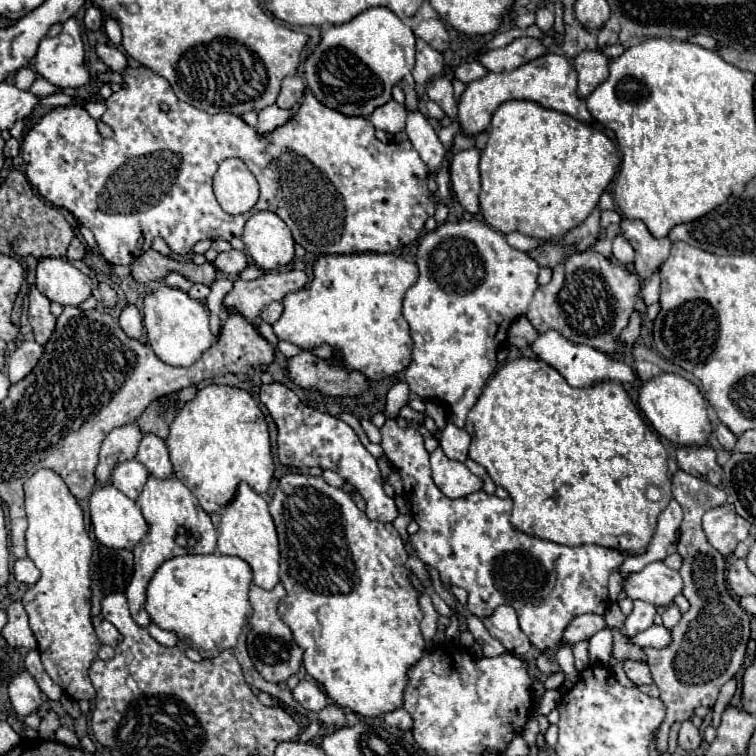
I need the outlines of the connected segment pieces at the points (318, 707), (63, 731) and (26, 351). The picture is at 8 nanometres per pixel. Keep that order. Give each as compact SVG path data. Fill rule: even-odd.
M302 679L296 687L294 687L294 691L292 691L292 695L294 695L294 699L302 705L302 707L306 707L308 711L322 711L324 707L326 707L326 693L318 687L318 683L314 683L314 681L306 681L306 679Z
M60 727L60 729L56 731L56 741L58 741L58 743L64 743L64 745L68 745L68 747L74 747L74 749L80 747L80 741L78 741L76 733L70 731L70 729L66 729L66 727Z
M22 341L18 349L8 357L8 379L10 383L22 381L38 363L44 347L36 341Z

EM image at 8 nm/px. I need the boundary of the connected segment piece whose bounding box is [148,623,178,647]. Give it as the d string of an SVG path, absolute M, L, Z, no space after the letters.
M150 623L150 625L148 625L148 631L150 631L150 635L152 635L160 645L164 645L164 647L174 647L176 641L178 641L178 637L176 637L174 631L160 629L156 623Z

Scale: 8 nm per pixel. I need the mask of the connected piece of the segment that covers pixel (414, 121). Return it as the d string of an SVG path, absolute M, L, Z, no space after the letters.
M410 111L404 131L408 131L408 139L412 141L424 163L430 167L430 171L436 173L444 159L444 145L440 143L430 121L420 111Z

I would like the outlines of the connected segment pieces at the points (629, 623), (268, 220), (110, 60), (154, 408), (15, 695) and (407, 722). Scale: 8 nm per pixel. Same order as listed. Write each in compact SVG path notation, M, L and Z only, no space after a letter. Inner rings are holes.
M634 601L634 609L632 613L626 617L624 623L624 631L628 637L634 637L636 633L648 629L654 623L654 615L656 615L656 607L652 603L644 603L644 601Z
M258 211L244 225L246 253L264 271L288 267L294 261L294 239L286 223L272 211Z
M98 45L98 47L96 47L96 53L98 53L98 57L100 57L112 71L122 73L122 71L128 67L126 55L124 55L120 49L112 47L112 45Z
M186 387L182 391L164 395L156 401L152 401L146 411L136 419L136 425L140 427L142 433L154 433L160 439L168 437L168 427L172 425L174 417L182 411L182 407L194 399L196 395L196 387Z
M22 671L12 677L12 681L8 683L8 693L18 717L34 713L42 703L42 691L32 679L32 675L28 675L28 671Z
M396 709L396 711L392 711L392 713L386 713L384 715L384 721L388 723L388 725L394 725L394 727L402 727L404 731L406 729L412 729L412 725L414 725L414 719L412 719L412 715L406 711L406 709Z

